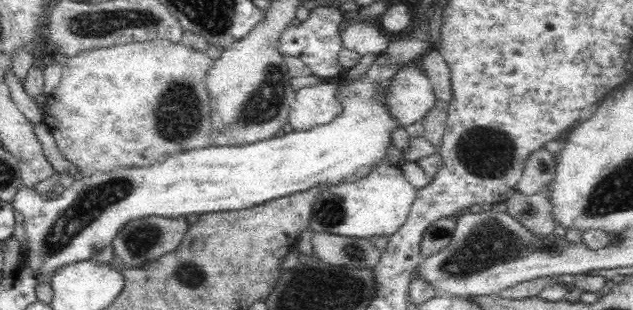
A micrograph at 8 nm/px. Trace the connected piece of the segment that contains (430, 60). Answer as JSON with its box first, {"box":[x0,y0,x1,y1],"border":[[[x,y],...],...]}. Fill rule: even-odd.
{"box":[416,49,452,103],"border":[[[430,49],[428,54],[424,55],[424,58],[419,57],[416,63],[431,81],[435,97],[448,103],[452,97],[452,87],[448,62],[444,60],[444,56]]]}

